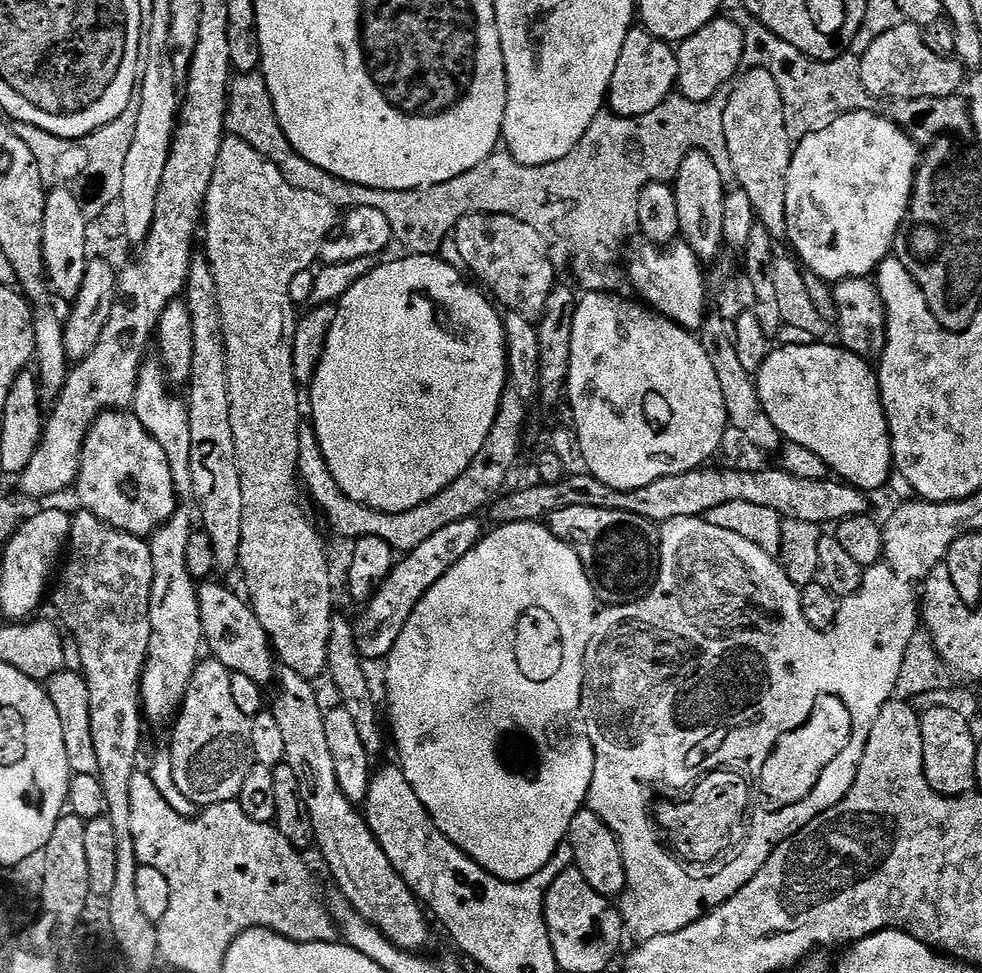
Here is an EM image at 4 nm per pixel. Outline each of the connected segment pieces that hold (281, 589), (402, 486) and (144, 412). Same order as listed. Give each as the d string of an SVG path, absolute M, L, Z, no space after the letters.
M229 135L222 142L220 147L220 153L218 154L218 162L214 166L214 178L210 182L208 187L208 198L204 206L204 211L202 213L202 228L203 231L208 231L208 257L206 257L206 263L209 268L212 269L214 274L214 286L216 287L216 293L218 294L218 306L220 307L220 325L222 326L222 334L224 335L224 349L226 350L226 358L228 359L228 397L230 398L230 430L234 430L234 450L236 451L236 465L240 471L240 485L242 486L242 532L241 532L241 546L240 546L240 560L238 563L238 568L244 571L244 584L248 587L247 599L250 601L250 607L253 612L255 612L258 622L266 630L269 641L274 649L275 655L278 657L279 663L285 668L296 672L299 676L303 676L305 680L312 682L315 681L315 676L324 676L327 666L328 666L328 643L330 642L330 630L332 629L332 621L334 619L334 613L332 613L332 584L328 581L328 560L324 557L324 550L320 546L320 536L316 533L315 528L312 526L311 522L308 521L308 516L304 513L304 508L300 505L300 492L302 496L302 488L298 483L298 430L302 423L302 417L300 417L300 392L301 389L296 383L294 378L294 370L292 369L292 339L296 333L296 322L298 319L298 312L292 309L292 283L296 280L296 275L299 272L304 272L312 263L317 263L318 257L320 255L320 248L324 245L324 240L326 237L332 233L336 228L338 223L338 209L334 207L330 202L326 202L326 198L322 198L322 194L310 194L310 190L298 190L294 186L290 186L290 182L286 182L286 178L282 178L282 174L278 170L278 166L274 166L268 159L262 154L258 154L258 150L254 150L246 142L242 142L237 136Z
M411 254L405 257L405 260L392 260L389 264L381 263L356 285L351 286L349 292L338 301L334 326L328 335L324 356L310 385L310 423L316 429L324 461L328 463L334 482L354 502L364 504L367 508L377 508L380 512L405 512L417 508L419 504L425 504L430 498L446 490L450 482L454 482L467 470L470 462L474 462L478 450L482 450L490 434L490 426L494 426L494 418L498 414L498 406L504 397L506 381L510 376L504 346L504 322L501 313L496 313L488 305L489 297L479 287L471 288L441 258Z
M145 359L140 373L137 376L137 392L134 394L131 411L136 413L138 422L146 426L146 430L162 446L166 454L166 462L170 466L170 474L174 478L177 501L191 501L194 493L192 491L192 470L190 468L190 418L188 417L188 406L183 399L172 396L173 389L170 387L165 375L164 365L159 359Z

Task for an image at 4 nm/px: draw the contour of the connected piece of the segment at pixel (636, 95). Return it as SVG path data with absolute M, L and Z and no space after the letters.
M643 26L633 27L626 34L626 42L622 42L618 66L614 66L614 78L610 82L606 97L607 107L617 116L635 118L650 114L650 110L654 110L673 95L679 78L680 57L677 49L669 41L650 35Z

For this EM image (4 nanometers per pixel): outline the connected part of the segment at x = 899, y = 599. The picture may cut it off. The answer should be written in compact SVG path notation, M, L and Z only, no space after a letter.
M687 516L659 525L660 562L656 583L648 596L633 604L605 607L597 615L584 659L584 685L580 695L578 717L584 723L583 735L596 751L594 778L588 791L587 807L616 836L624 859L626 882L618 900L625 929L643 942L664 934L686 930L731 896L749 884L758 870L784 840L791 840L812 820L830 810L854 786L856 771L864 753L870 730L882 706L895 693L898 674L910 642L922 624L918 592L884 562L864 569L860 589L837 607L836 622L827 632L811 628L802 614L801 589L784 572L784 566L773 553L754 546L742 534L710 526L707 518Z

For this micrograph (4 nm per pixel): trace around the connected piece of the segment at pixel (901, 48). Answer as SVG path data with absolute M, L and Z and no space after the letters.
M903 22L893 29L885 27L880 37L869 43L863 59L864 83L870 96L881 98L918 99L955 96L965 87L966 68L960 60L933 50L924 41L922 28Z

